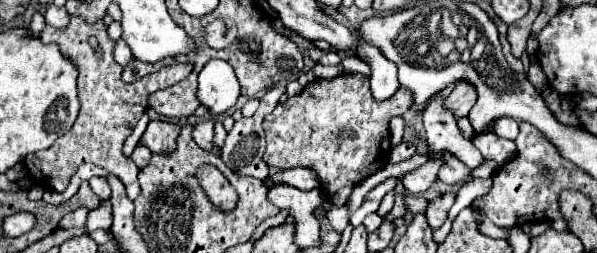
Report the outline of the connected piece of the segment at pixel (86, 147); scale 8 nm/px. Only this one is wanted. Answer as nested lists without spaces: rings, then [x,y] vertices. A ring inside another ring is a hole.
[[[72,17],[70,25],[66,29],[54,29],[54,27],[44,27],[40,33],[42,43],[56,43],[60,47],[60,53],[70,59],[76,69],[78,69],[78,101],[80,101],[80,113],[78,119],[74,121],[74,127],[58,137],[54,145],[46,151],[38,151],[34,155],[28,155],[24,159],[24,167],[28,177],[38,185],[38,187],[50,187],[54,191],[64,191],[70,183],[70,177],[76,173],[76,169],[82,163],[94,163],[110,173],[114,173],[126,187],[126,193],[134,201],[140,193],[138,185],[138,167],[134,165],[132,159],[122,155],[122,145],[126,137],[132,133],[134,125],[146,111],[146,99],[150,93],[172,87],[186,79],[192,71],[190,63],[172,63],[162,67],[160,71],[148,73],[140,81],[134,83],[124,83],[122,81],[122,67],[114,61],[112,49],[114,41],[108,39],[106,35],[106,25],[102,21],[88,25],[80,17]],[[96,35],[98,37],[98,47],[102,49],[102,55],[98,57],[94,47],[88,45],[88,37]]]

